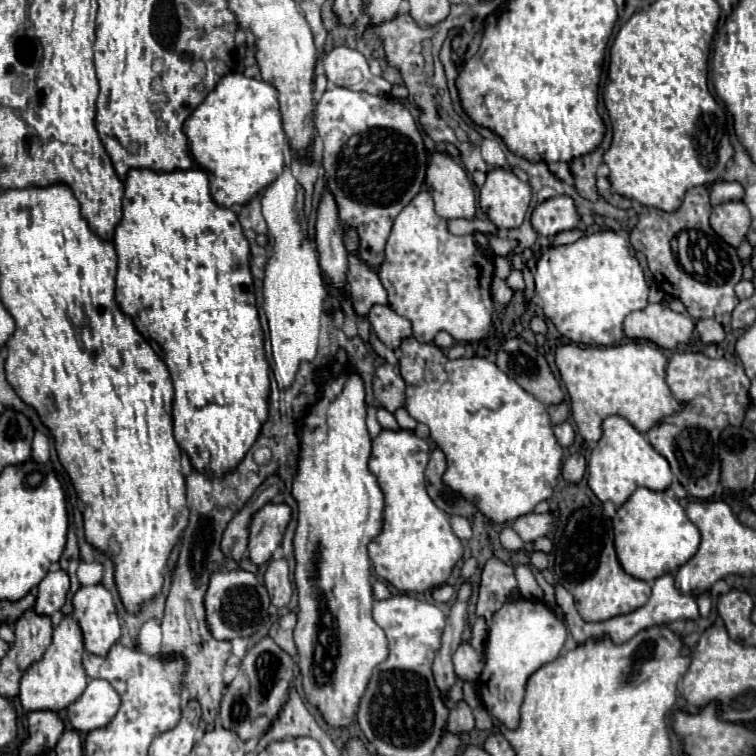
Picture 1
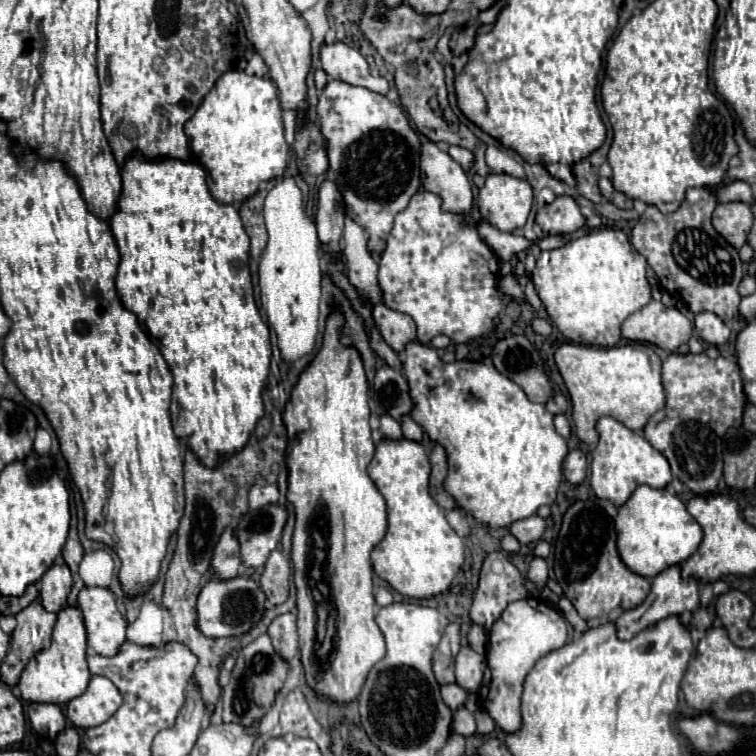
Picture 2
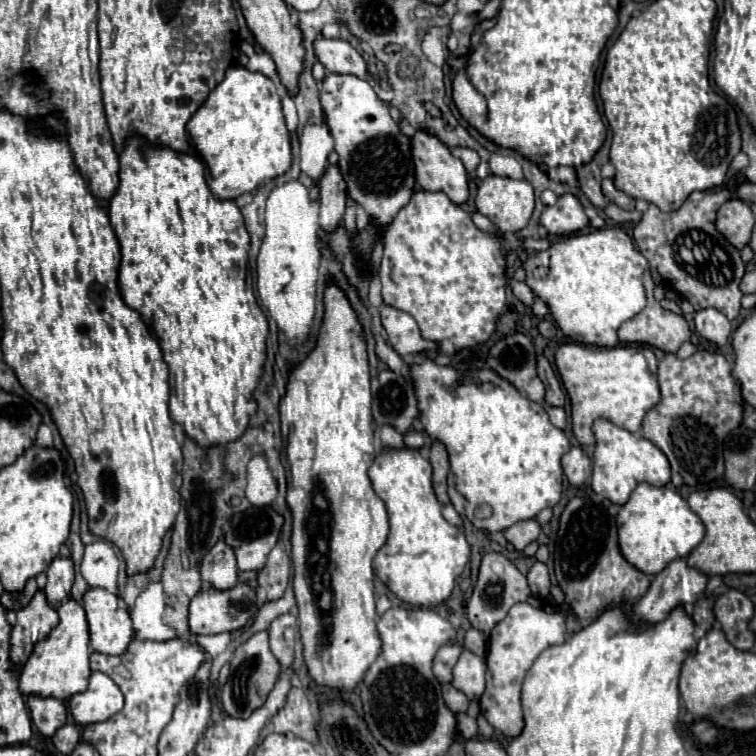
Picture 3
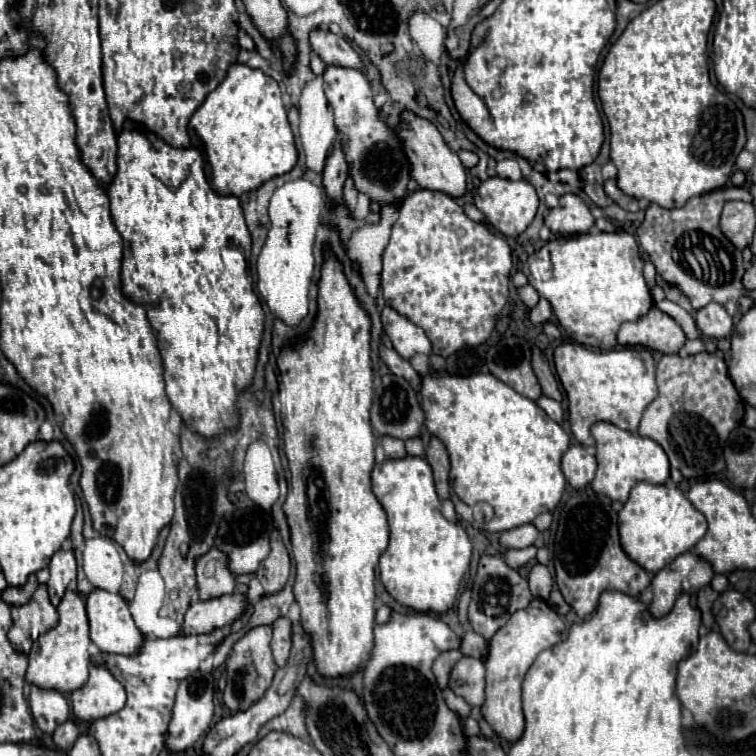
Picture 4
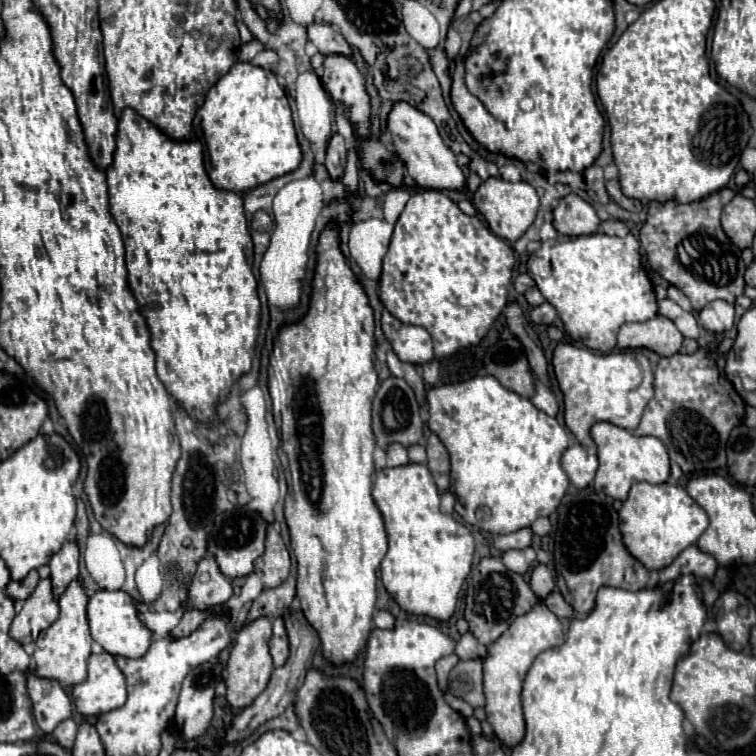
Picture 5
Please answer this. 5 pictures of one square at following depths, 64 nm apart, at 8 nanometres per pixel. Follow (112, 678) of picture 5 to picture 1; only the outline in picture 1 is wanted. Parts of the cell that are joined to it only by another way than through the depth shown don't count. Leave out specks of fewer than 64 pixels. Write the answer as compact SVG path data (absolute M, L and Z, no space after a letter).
M90 680L80 700L68 706L68 720L80 734L104 728L120 708L120 696L106 680Z

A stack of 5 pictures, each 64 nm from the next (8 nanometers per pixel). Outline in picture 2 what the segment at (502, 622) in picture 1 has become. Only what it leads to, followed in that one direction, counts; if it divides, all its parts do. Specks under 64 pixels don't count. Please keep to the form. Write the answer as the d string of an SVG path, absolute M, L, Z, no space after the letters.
M526 598L518 600L506 606L502 616L492 624L490 638L488 638L488 674L486 684L478 692L482 706L488 710L488 714L494 718L494 722L504 732L516 732L522 726L520 716L520 696L522 696L522 684L526 674L534 668L534 664L544 658L548 652L558 650L566 644L568 626L560 612L546 606L538 598Z

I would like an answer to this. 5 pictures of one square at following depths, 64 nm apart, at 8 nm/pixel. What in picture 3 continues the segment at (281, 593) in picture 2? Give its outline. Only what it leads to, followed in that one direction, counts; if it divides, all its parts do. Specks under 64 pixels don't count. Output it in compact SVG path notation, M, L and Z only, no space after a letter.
M276 544L268 556L266 566L258 572L258 584L268 592L268 600L282 598L290 580L290 558L282 544Z

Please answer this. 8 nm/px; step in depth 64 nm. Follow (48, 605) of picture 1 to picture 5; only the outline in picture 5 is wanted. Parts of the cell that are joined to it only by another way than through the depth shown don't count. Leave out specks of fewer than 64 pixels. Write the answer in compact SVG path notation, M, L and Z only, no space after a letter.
M66 542L58 554L50 560L50 582L52 582L52 594L54 598L62 596L66 586L78 578L78 546L76 542Z

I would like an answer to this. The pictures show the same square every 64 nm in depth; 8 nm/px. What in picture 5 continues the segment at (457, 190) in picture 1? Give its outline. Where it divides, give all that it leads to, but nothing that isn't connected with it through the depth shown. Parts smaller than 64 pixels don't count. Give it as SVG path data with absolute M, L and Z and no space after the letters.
M398 102L388 116L388 132L392 136L396 152L408 168L408 174L416 180L418 186L432 190L460 190L464 186L466 178L456 164L454 152L444 144L436 124L426 114L412 110L412 106L404 106L404 102Z

